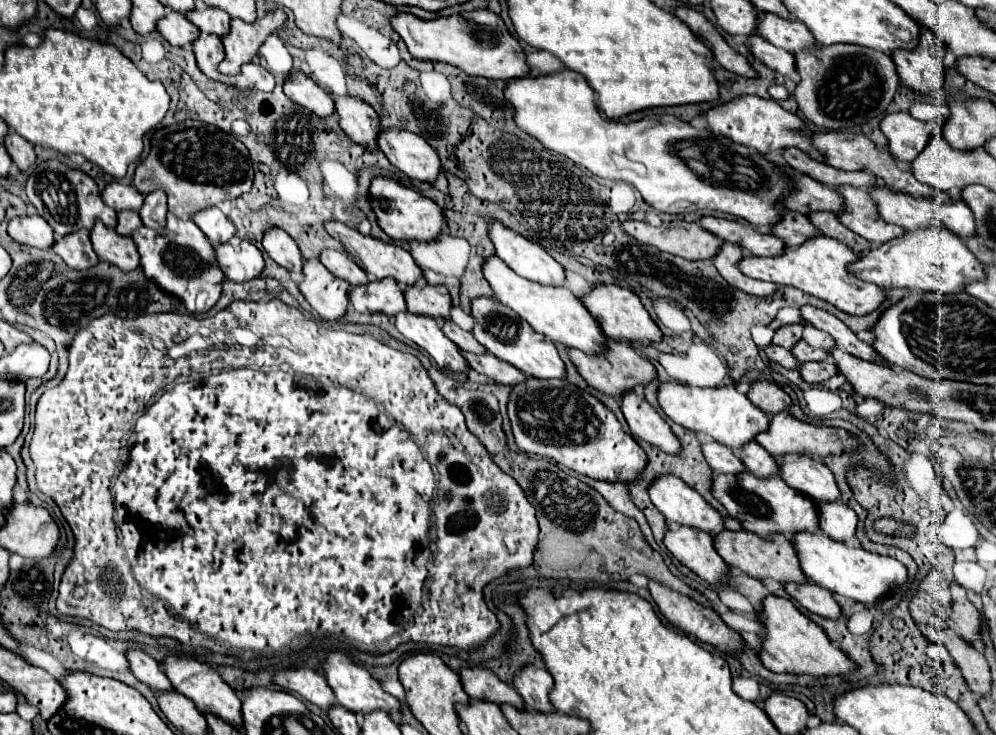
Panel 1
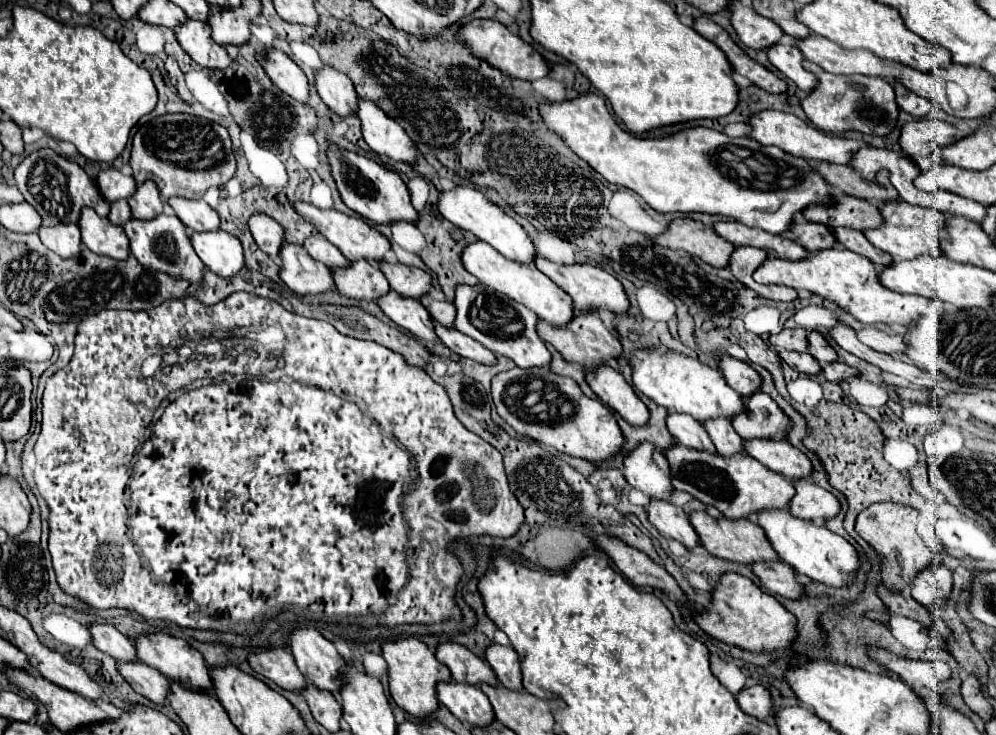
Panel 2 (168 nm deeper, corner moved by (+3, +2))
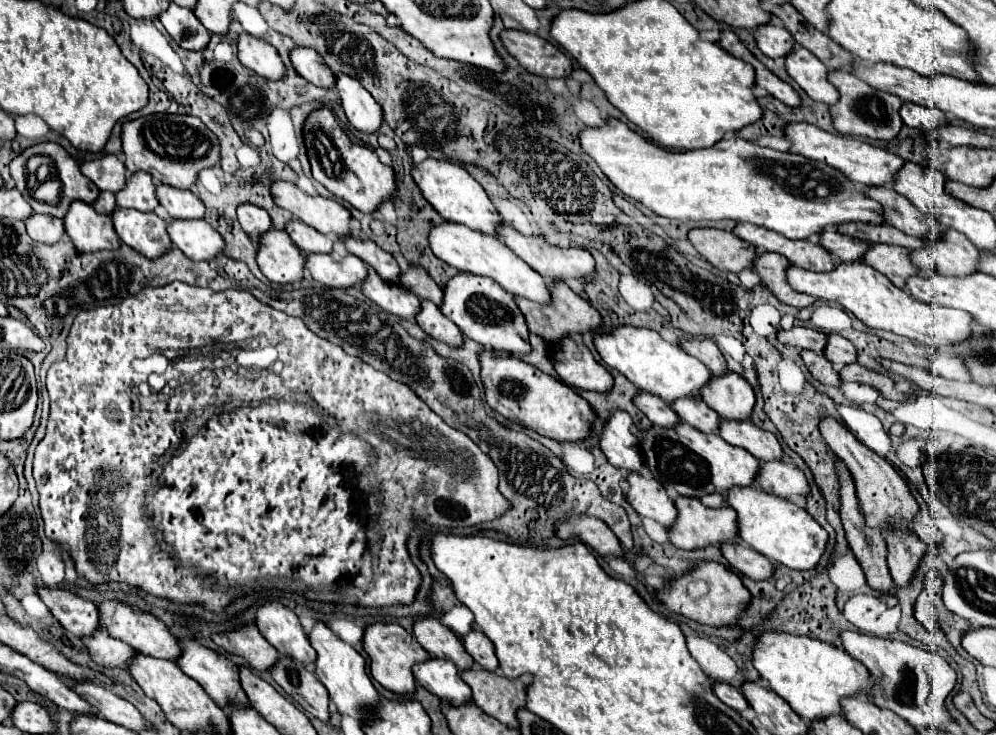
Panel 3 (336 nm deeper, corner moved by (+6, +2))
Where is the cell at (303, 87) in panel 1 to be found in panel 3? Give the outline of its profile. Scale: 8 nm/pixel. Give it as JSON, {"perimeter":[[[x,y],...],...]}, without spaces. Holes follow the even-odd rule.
{"perimeter":[[[249,33],[239,35],[239,61],[247,69],[251,69],[257,75],[271,79],[271,81],[285,79],[285,75],[287,75],[287,69],[281,61],[277,49],[263,39],[251,37]]]}

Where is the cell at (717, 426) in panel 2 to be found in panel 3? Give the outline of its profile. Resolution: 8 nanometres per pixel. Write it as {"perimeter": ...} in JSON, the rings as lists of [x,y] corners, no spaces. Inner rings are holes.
{"perimeter":[[[689,397],[689,399],[679,399],[671,405],[679,417],[689,423],[691,427],[703,431],[703,433],[719,433],[719,423],[721,417],[701,401],[701,397]]]}

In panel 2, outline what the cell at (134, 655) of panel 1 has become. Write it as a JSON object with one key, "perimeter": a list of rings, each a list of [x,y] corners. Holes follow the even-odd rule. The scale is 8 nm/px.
{"perimeter":[[[90,623],[88,631],[92,635],[94,647],[108,653],[116,661],[130,661],[130,659],[134,661],[136,659],[136,649],[132,641],[126,635],[122,635],[112,623]]]}

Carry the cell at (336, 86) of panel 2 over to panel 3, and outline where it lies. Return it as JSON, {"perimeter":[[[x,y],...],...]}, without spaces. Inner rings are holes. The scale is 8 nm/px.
{"perimeter":[[[295,47],[291,51],[291,63],[295,71],[305,77],[309,83],[323,87],[323,89],[335,89],[335,73],[327,67],[327,63],[307,47]]]}

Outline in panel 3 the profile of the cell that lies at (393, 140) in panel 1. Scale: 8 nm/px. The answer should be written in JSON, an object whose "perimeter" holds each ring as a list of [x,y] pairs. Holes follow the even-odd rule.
{"perimeter":[[[337,73],[335,91],[339,93],[345,115],[355,129],[363,133],[377,133],[381,129],[383,109],[379,109],[379,103],[371,97],[367,89],[361,87],[359,81],[349,75]]]}

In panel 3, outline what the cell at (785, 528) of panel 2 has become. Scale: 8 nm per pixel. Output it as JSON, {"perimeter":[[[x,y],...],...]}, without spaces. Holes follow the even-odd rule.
{"perimeter":[[[731,489],[727,495],[727,503],[739,515],[739,535],[743,543],[765,555],[771,563],[781,563],[789,569],[807,571],[817,567],[827,547],[827,531],[795,503],[775,497],[771,493],[763,493],[761,489]]]}

